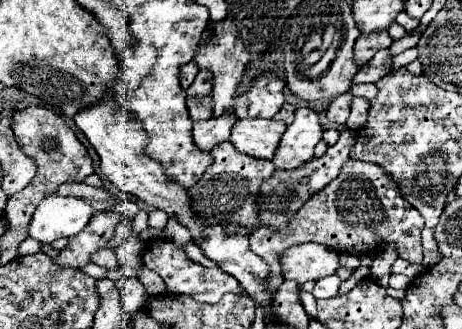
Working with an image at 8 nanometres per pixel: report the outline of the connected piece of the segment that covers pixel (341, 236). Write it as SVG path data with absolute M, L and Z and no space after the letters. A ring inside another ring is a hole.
M349 159L337 179L333 179L325 189L315 193L295 215L293 221L283 229L265 229L259 227L249 235L249 247L269 265L269 275L265 279L267 293L275 293L285 281L281 275L281 253L293 245L307 241L325 245L337 253L355 253L371 255L383 245L395 245L401 259L411 263L423 261L421 251L421 213L405 203L395 179L385 173L377 163L367 163L359 159Z

